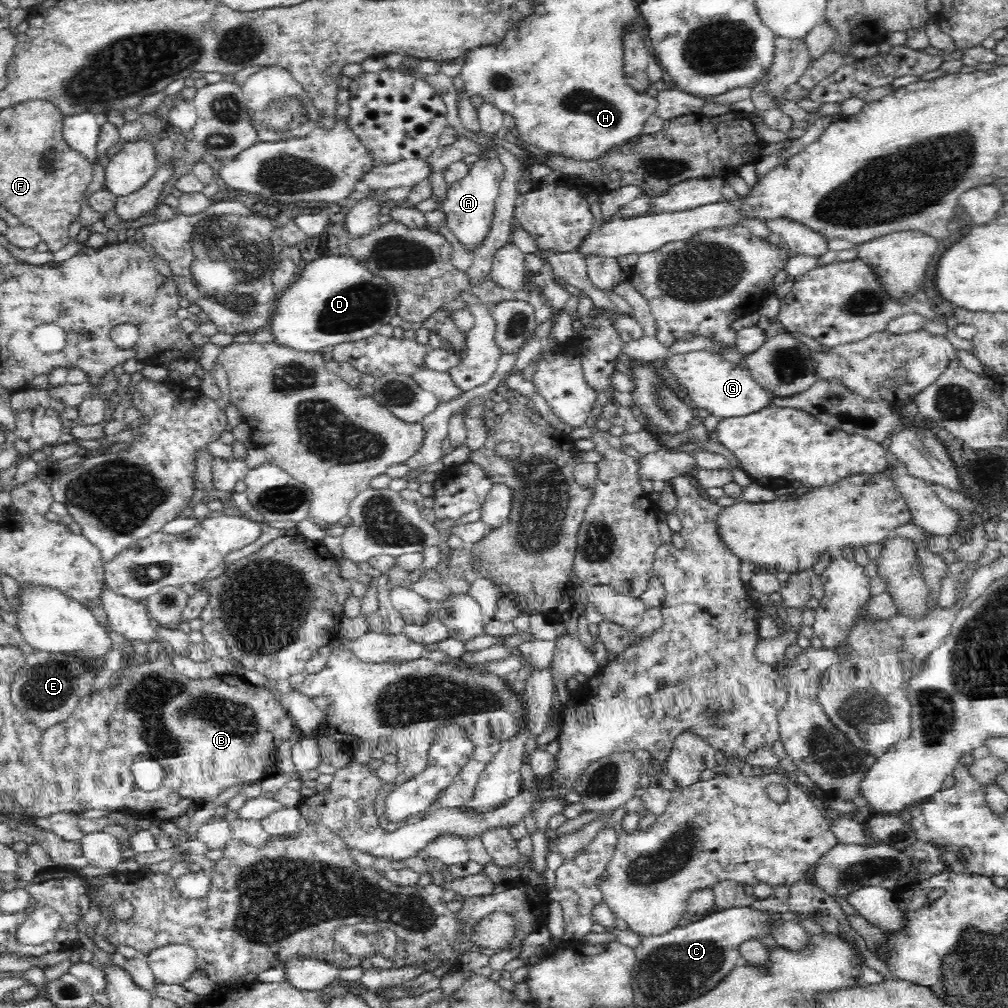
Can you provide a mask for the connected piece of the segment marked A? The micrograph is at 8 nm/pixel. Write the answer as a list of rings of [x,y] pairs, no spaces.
[[[484,158],[471,164],[470,172],[462,180],[448,184],[447,195],[442,204],[446,216],[446,228],[458,238],[462,248],[472,256],[482,246],[482,242],[490,232],[495,200],[500,194],[502,180],[504,180],[504,165]]]

